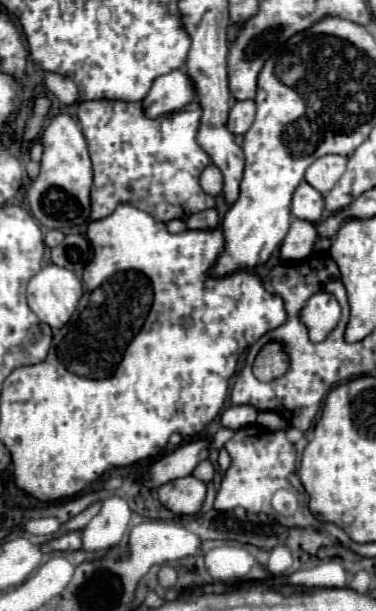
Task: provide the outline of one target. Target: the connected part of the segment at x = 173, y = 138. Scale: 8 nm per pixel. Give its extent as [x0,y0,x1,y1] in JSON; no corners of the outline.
[79,101,215,221]

